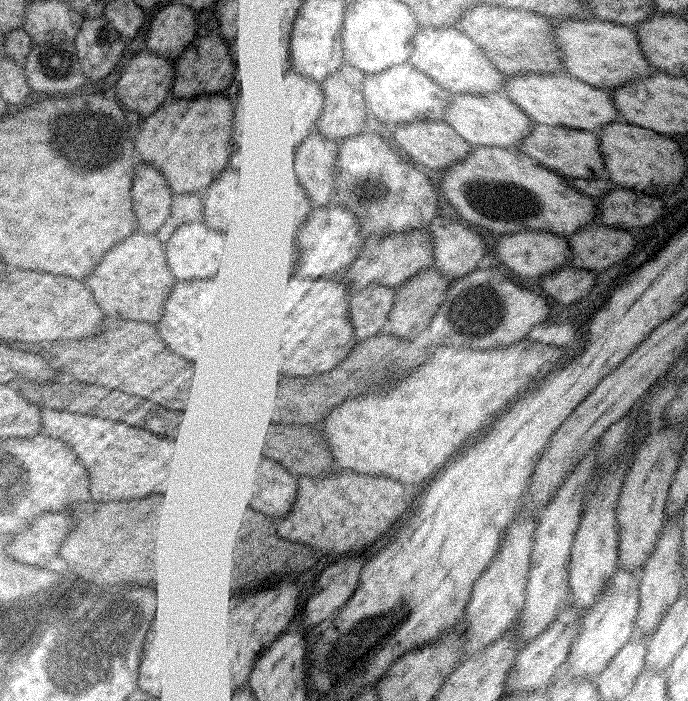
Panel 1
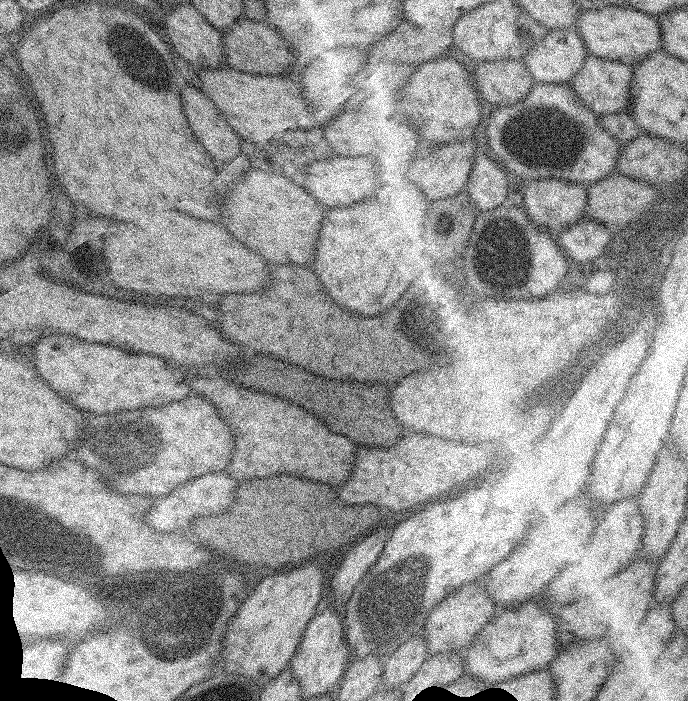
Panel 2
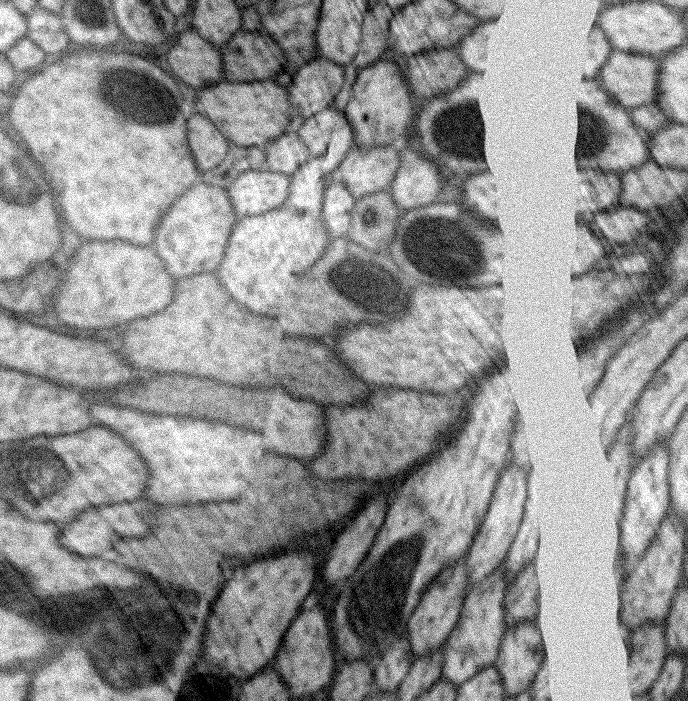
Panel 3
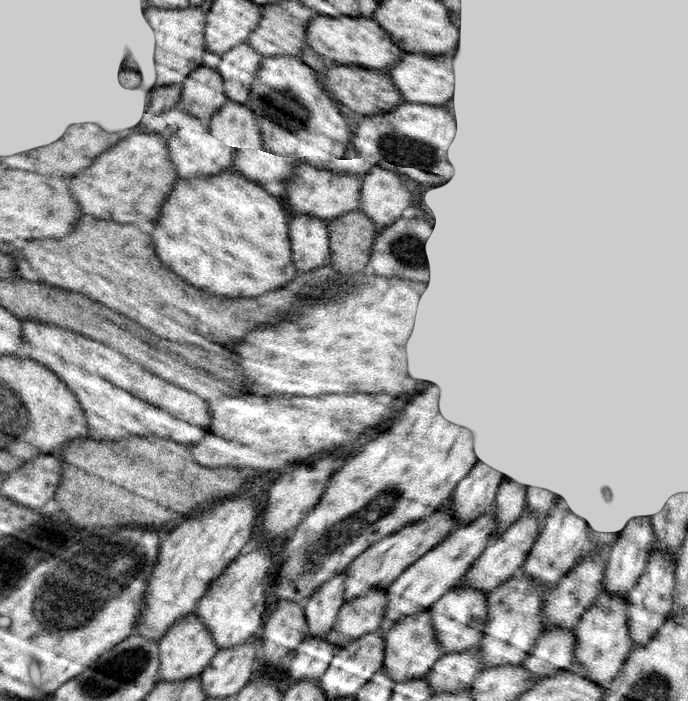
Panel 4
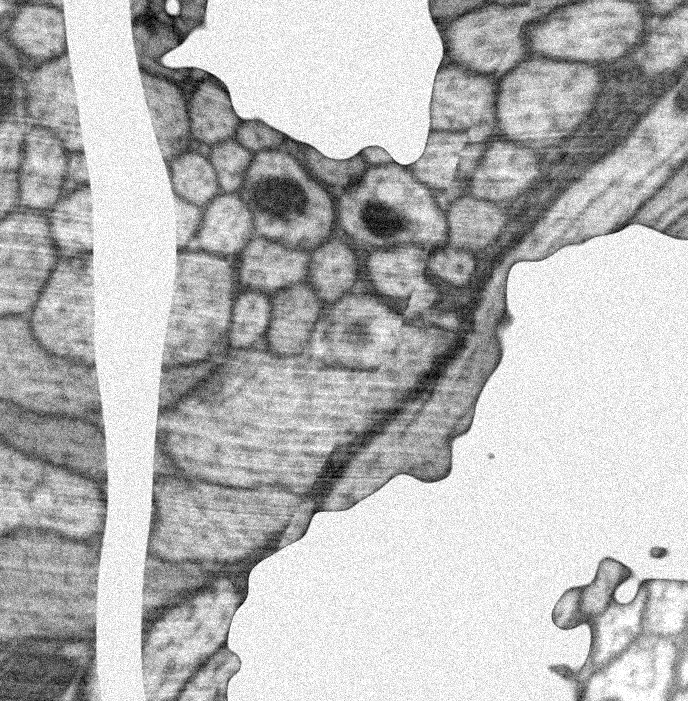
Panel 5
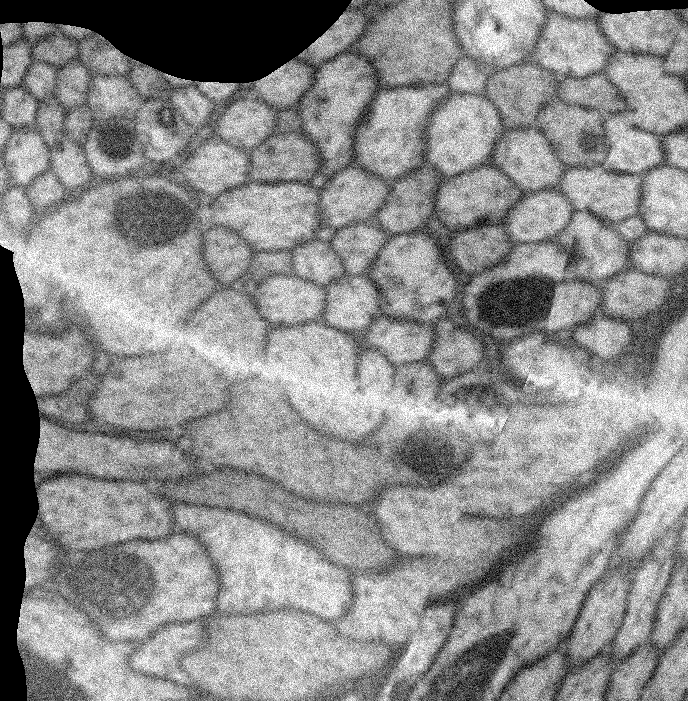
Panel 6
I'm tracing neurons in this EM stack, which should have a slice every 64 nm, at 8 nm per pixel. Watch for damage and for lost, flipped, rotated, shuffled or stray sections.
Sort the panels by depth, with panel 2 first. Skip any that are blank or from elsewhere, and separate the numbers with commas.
2, 3, 6, 1, 4, 5

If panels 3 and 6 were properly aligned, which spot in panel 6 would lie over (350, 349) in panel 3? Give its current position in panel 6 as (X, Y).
(398, 521)

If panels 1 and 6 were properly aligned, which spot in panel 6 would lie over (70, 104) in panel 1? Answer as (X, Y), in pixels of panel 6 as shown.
(127, 183)

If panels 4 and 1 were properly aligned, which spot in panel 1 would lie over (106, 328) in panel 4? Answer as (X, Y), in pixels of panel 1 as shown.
(117, 407)

